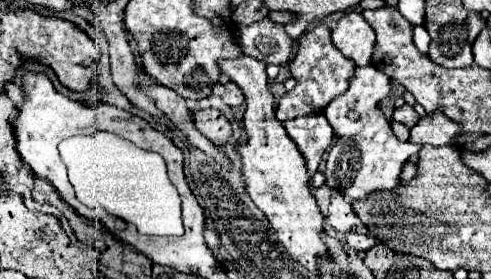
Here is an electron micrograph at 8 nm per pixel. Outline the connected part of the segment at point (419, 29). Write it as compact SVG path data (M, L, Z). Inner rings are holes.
M415 26L413 28L413 42L417 46L417 50L421 50L421 54L429 52L429 34L423 26Z

